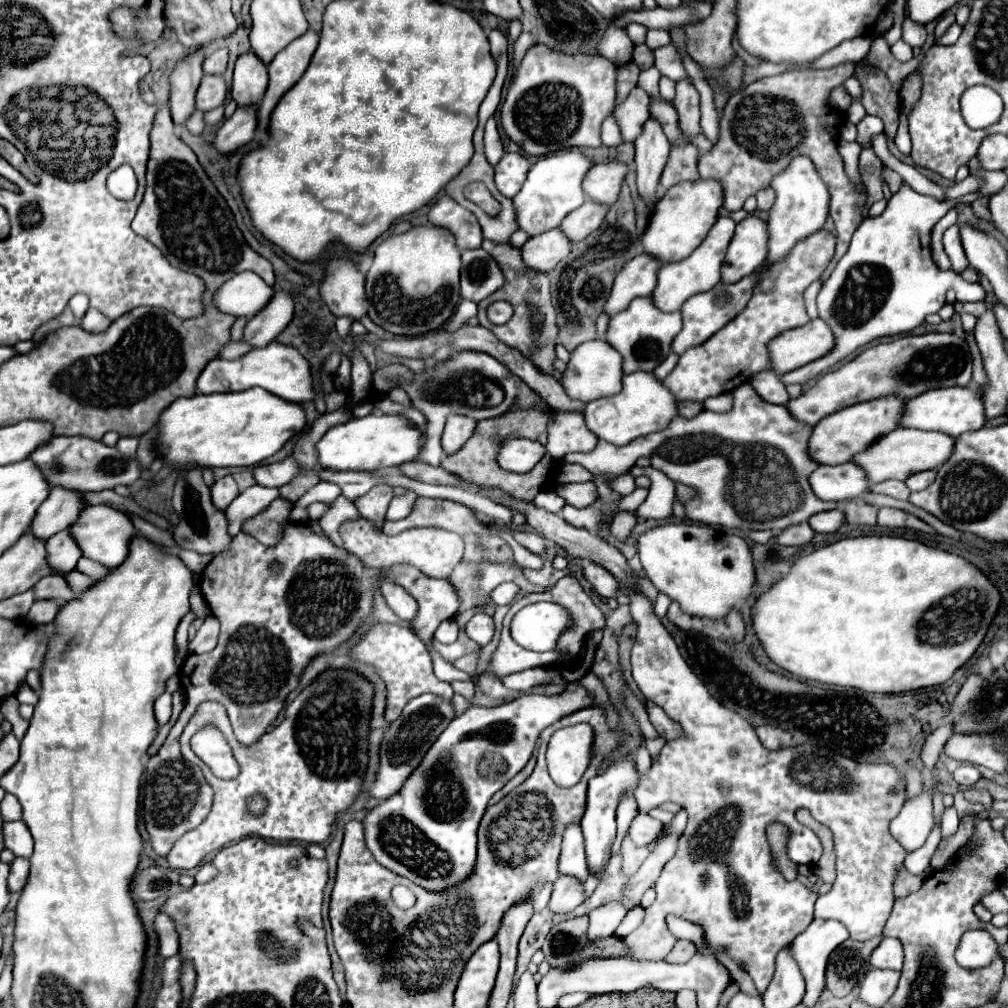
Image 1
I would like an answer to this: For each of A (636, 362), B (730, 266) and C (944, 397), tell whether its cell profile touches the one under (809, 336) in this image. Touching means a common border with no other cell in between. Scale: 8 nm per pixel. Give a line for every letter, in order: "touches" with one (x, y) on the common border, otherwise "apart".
A: apart
B: apart
C: apart

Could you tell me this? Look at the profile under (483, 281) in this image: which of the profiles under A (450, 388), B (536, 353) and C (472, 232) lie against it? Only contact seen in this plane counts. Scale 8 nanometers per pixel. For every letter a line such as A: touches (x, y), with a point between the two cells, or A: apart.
A: apart
B: touches (499, 268)
C: touches (470, 248)

